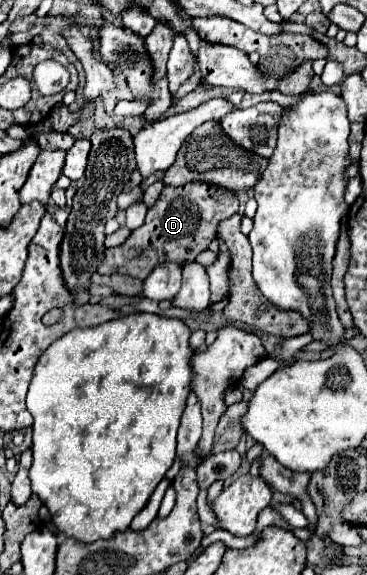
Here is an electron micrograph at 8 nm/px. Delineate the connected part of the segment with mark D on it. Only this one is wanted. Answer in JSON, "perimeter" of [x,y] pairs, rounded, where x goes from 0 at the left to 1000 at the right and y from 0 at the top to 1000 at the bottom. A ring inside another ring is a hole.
{"perimeter":[[[515,317],[504,323],[450,323],[433,348],[422,351],[422,358],[401,369],[401,383],[384,397],[362,400],[357,410],[346,414],[341,424],[319,428],[319,431],[297,431],[286,438],[286,452],[270,463],[270,477],[346,477],[362,483],[384,483],[395,487],[395,480],[406,480],[406,473],[417,470],[417,463],[433,463],[439,456],[477,456],[488,463],[499,463],[504,456],[526,456],[531,445],[553,435],[564,435],[569,421],[586,414],[591,403],[591,390],[624,376],[635,376],[651,362],[651,348],[635,337],[635,330],[602,330],[597,323],[569,323],[569,317]]]}

